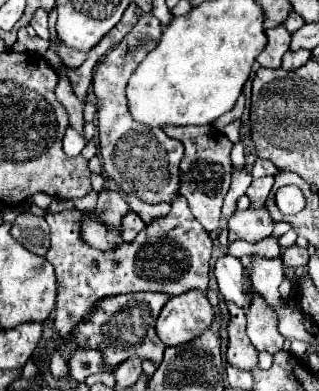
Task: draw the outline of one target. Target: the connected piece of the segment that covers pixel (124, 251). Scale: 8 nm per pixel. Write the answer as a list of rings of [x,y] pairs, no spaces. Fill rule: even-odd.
[[[183,195],[171,203],[167,217],[155,219],[135,237],[135,241],[123,243],[113,251],[99,251],[81,241],[81,211],[77,209],[45,215],[45,219],[51,227],[51,247],[45,259],[55,267],[57,277],[55,331],[59,335],[67,335],[89,311],[89,307],[103,297],[137,291],[159,291],[169,295],[181,295],[189,289],[207,291],[213,243],[203,225],[195,221]]]

